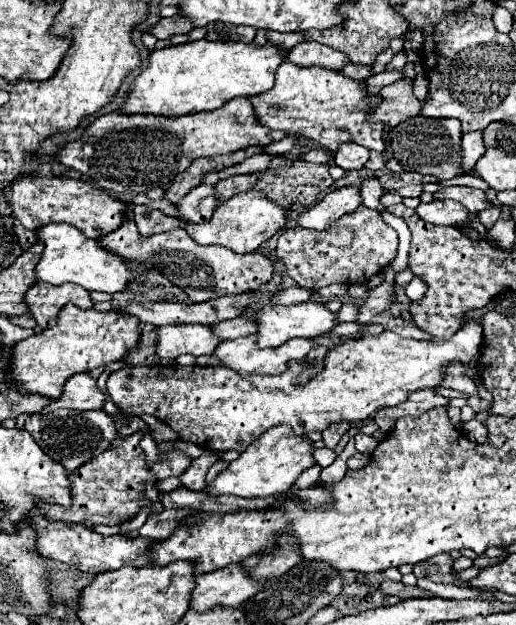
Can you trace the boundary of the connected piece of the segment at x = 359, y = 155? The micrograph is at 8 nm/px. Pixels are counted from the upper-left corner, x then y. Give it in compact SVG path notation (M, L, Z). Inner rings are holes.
M344 143L344 145L340 145L334 163L338 167L342 167L344 171L358 171L358 169L362 169L366 165L368 155L370 155L368 149L360 147L356 143Z

